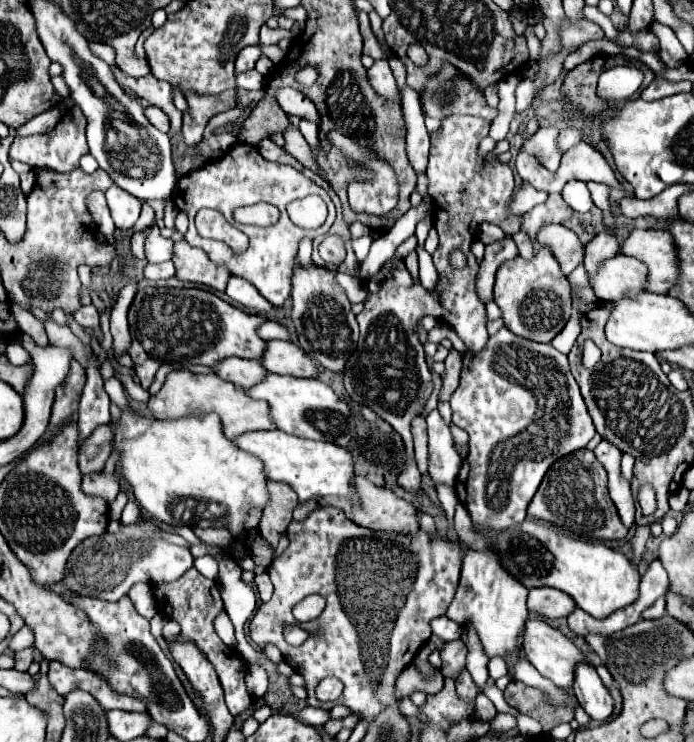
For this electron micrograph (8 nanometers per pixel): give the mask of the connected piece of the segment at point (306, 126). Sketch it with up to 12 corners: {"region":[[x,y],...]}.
{"region":[[301,121],[299,131],[311,149],[321,149],[319,127]]}

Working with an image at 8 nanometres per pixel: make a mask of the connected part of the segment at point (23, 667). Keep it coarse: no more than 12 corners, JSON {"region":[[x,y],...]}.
{"region":[[31,647],[15,653],[15,669],[27,671],[33,661]]}

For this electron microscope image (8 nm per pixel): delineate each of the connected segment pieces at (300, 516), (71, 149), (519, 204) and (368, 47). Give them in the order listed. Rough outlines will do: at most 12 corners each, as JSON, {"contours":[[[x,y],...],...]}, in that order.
{"contours":[[[309,501],[293,511],[295,521],[303,521],[319,501]],[[78,106],[45,135],[13,141],[10,163],[27,195],[33,167],[68,173],[89,152]],[[531,183],[513,195],[509,209],[523,215],[545,203],[547,191],[537,191]],[[359,13],[363,55],[373,59],[389,59],[391,53],[381,47],[373,35],[369,17]]]}

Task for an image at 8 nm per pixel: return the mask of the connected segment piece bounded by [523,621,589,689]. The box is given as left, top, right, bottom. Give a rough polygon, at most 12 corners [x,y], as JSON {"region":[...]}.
{"region":[[527,621],[529,663],[561,689],[589,663],[559,629]]}

